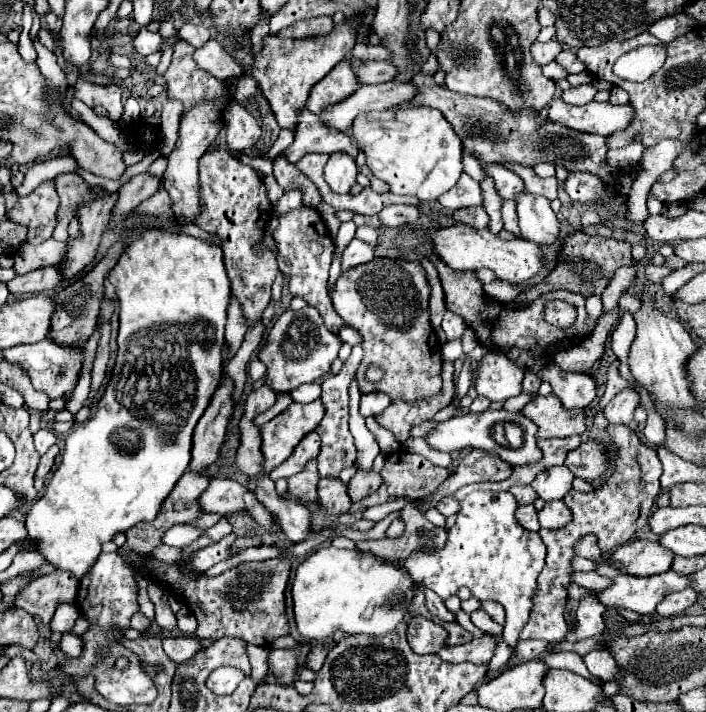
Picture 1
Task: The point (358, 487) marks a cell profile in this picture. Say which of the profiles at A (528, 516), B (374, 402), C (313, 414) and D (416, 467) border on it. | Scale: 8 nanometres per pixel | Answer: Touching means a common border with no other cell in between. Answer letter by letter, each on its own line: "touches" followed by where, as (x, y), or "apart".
A: apart
B: apart
C: apart
D: touches (368, 494)

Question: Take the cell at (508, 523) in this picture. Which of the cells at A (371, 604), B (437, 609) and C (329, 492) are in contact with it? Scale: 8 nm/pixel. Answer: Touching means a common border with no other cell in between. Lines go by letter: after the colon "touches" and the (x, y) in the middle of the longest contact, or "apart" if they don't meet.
A: touches (409, 574)
B: touches (434, 592)
C: apart

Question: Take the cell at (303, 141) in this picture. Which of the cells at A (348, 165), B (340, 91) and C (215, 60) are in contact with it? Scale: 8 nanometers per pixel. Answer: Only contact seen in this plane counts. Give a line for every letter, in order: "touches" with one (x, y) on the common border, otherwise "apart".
A: touches (343, 151)
B: touches (311, 111)
C: apart

